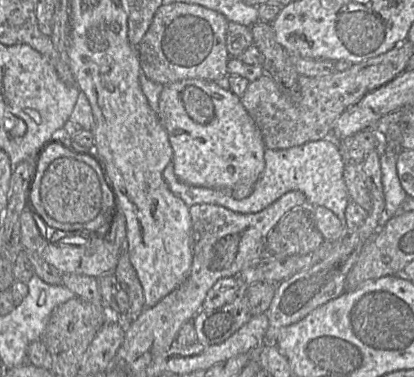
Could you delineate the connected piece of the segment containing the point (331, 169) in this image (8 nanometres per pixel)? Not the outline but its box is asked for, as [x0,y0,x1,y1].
[163,138,350,228]

